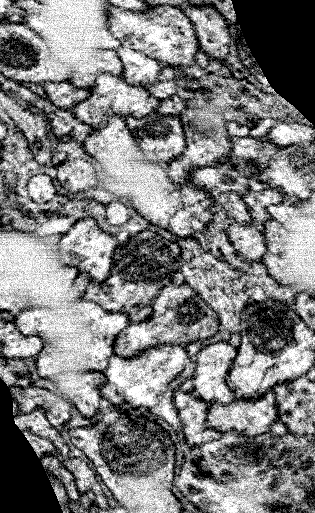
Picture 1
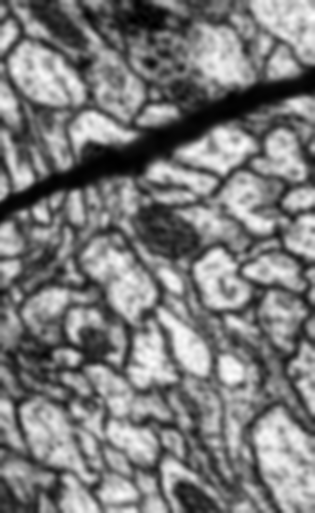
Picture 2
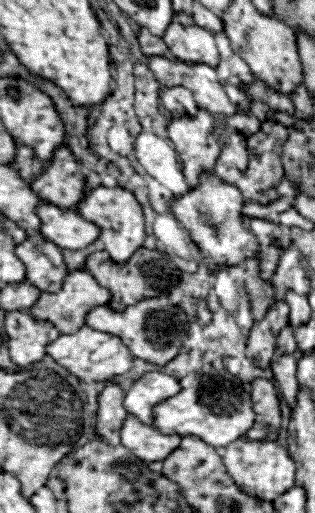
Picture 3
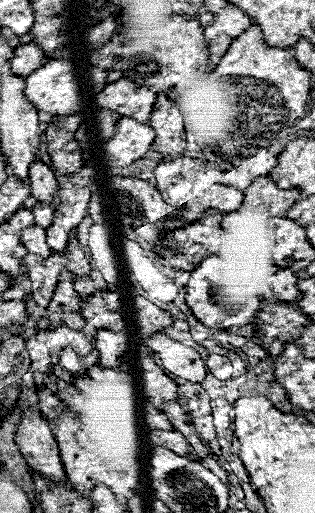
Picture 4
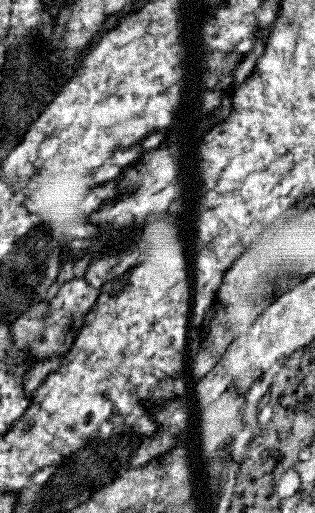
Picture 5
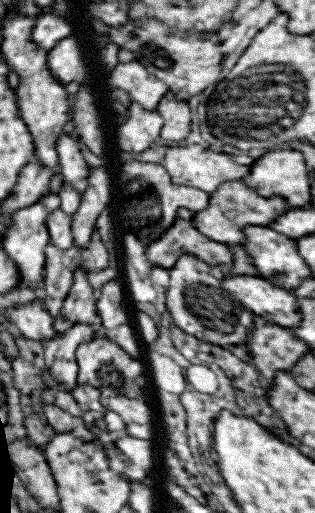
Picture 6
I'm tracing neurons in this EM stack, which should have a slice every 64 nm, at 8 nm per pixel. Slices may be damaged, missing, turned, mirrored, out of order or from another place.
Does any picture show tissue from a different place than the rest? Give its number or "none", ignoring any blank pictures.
5

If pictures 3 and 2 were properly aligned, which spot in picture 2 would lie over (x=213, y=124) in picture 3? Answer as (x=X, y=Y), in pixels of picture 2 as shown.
(x=103, y=358)

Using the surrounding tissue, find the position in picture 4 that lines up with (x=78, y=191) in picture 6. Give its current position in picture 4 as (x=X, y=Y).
(x=50, y=212)

